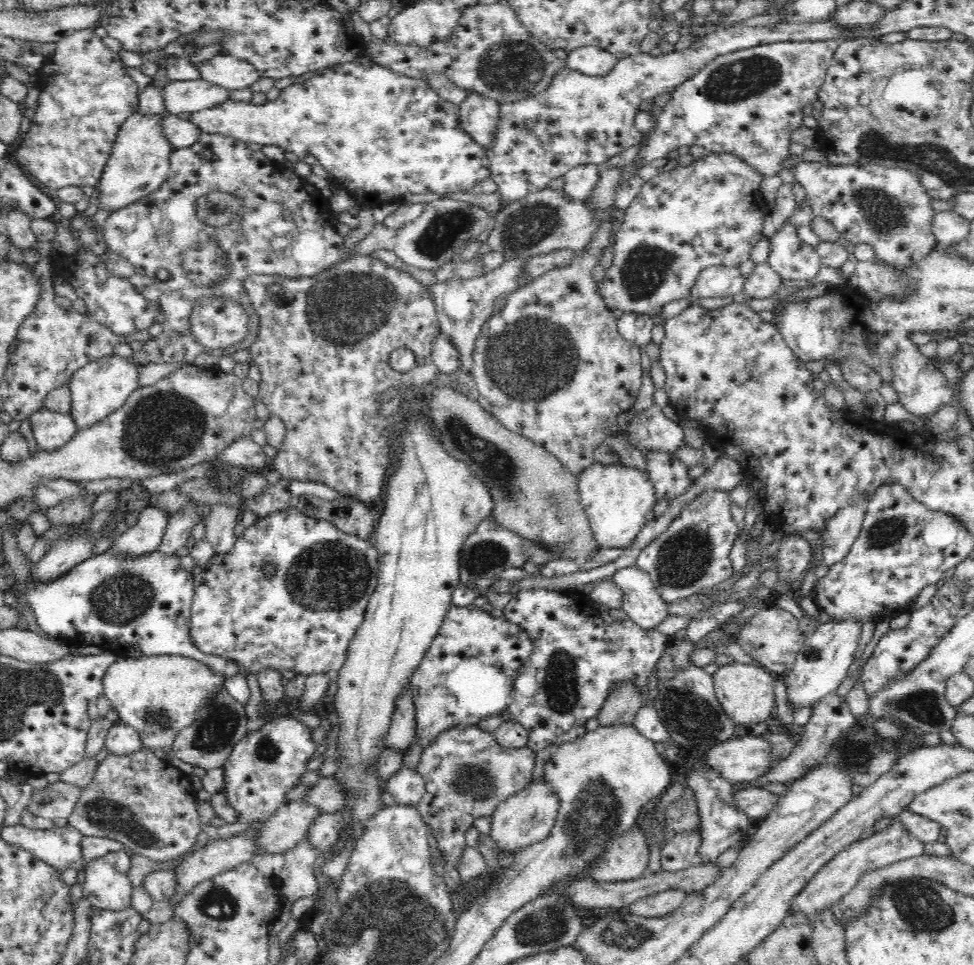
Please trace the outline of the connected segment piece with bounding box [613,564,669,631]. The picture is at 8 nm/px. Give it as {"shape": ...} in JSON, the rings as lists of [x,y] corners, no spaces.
{"shape":[[[634,564],[617,570],[613,581],[622,589],[623,609],[643,631],[654,631],[668,617],[667,603],[656,593],[646,573]]]}

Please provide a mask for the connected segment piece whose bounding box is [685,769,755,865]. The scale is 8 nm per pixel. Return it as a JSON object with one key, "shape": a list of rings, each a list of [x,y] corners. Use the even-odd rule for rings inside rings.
{"shape":[[[692,769],[687,776],[685,786],[690,787],[697,794],[697,805],[701,818],[698,859],[702,865],[714,862],[718,860],[720,854],[724,854],[728,848],[750,834],[755,824],[748,818],[748,815],[732,805],[730,792],[733,790],[733,785],[730,781],[719,778],[713,772]]]}

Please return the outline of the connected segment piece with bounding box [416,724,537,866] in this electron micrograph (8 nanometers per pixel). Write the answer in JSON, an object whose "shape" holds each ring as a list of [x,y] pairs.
{"shape":[[[454,724],[438,732],[435,738],[423,748],[416,771],[426,781],[426,794],[417,806],[417,811],[424,822],[432,826],[438,848],[443,851],[446,860],[455,866],[464,842],[464,830],[472,825],[472,820],[482,814],[490,815],[506,798],[526,789],[531,782],[535,766],[536,752],[526,749],[503,748],[498,745],[492,732],[478,728],[476,724]]]}

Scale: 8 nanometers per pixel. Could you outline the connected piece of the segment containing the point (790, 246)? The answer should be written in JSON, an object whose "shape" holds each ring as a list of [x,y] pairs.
{"shape":[[[786,218],[782,228],[770,238],[771,251],[767,264],[772,268],[772,271],[778,274],[781,280],[812,280],[821,270],[821,258],[815,247],[805,244],[798,235],[798,228]]]}

